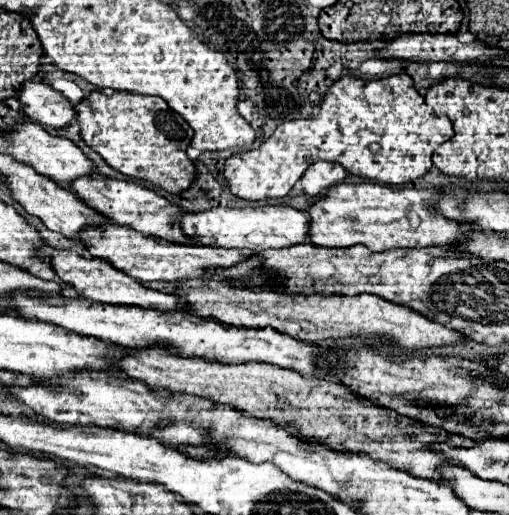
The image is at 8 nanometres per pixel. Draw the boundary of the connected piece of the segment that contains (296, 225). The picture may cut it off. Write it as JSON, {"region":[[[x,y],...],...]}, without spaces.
{"region":[[[216,207],[198,213],[184,213],[180,217],[180,229],[186,237],[200,245],[226,247],[226,249],[248,249],[252,253],[264,249],[280,249],[298,243],[308,243],[308,217],[304,211],[292,207],[244,207],[244,209],[226,209]]]}

